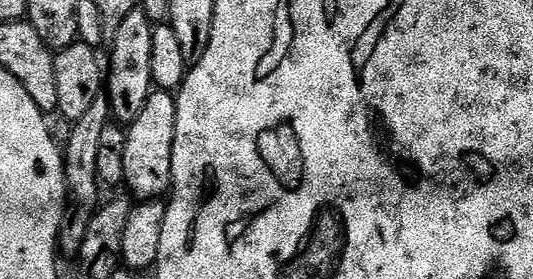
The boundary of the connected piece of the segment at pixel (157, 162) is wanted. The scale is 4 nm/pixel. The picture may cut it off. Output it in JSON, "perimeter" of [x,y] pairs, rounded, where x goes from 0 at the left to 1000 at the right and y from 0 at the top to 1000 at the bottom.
{"perimeter":[[[285,323],[280,326],[274,380],[266,380],[259,423],[251,423],[251,437],[238,448],[235,534],[229,538],[229,659],[233,674],[242,674],[238,685],[257,720],[298,717],[317,699],[323,667],[323,527],[332,423],[328,341],[315,323]]]}

